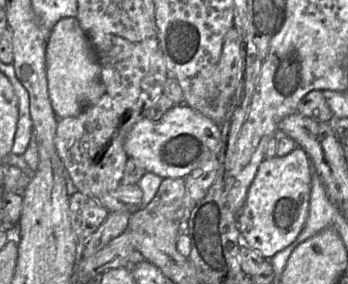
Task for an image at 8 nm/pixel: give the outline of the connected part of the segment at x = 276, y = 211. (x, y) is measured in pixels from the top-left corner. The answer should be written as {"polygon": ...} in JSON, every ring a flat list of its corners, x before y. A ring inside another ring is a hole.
{"polygon":[[296,146,283,157,265,157,249,187,239,216,242,241,266,260,293,243,307,220,310,190,311,163,302,148]]}

